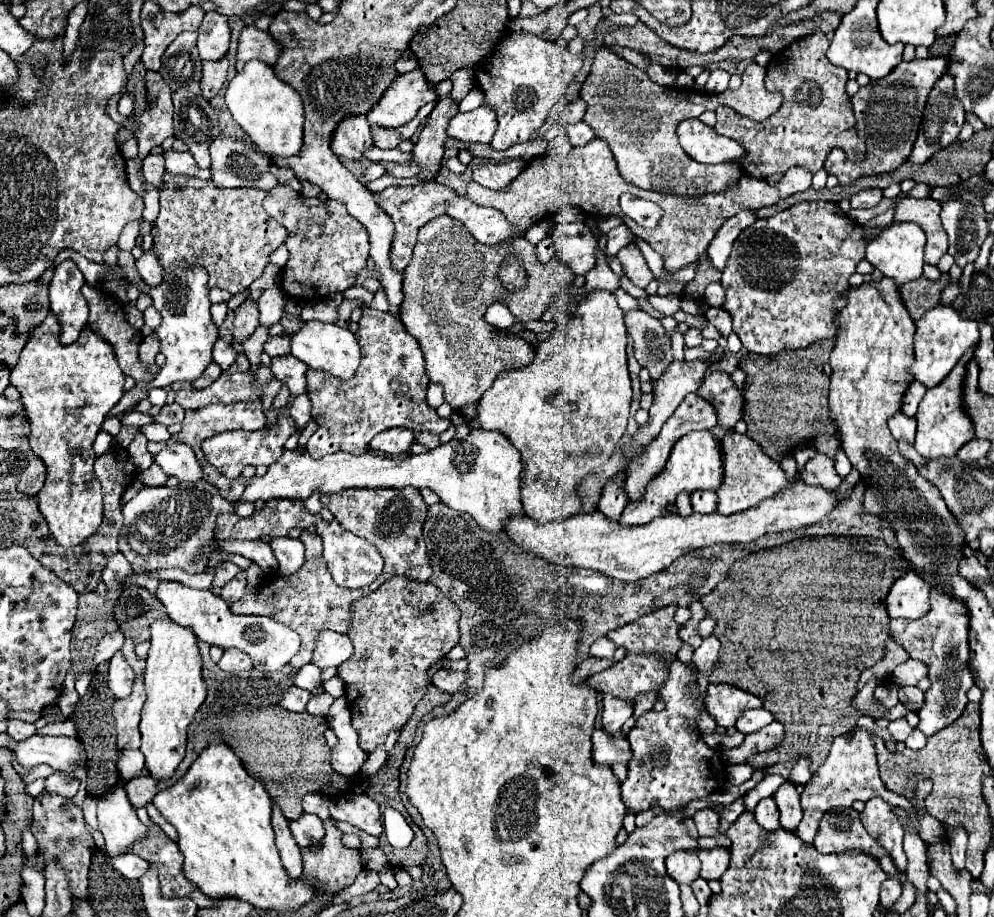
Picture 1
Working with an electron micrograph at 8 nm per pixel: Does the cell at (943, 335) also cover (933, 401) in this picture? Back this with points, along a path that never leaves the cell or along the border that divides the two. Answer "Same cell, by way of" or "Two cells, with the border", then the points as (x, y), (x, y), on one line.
Two cells, with the border (927, 389), (939, 386), (944, 381), (944, 378), (947, 378), (948, 374), (951, 374), (952, 370), (959, 365), (960, 360), (972, 349)

